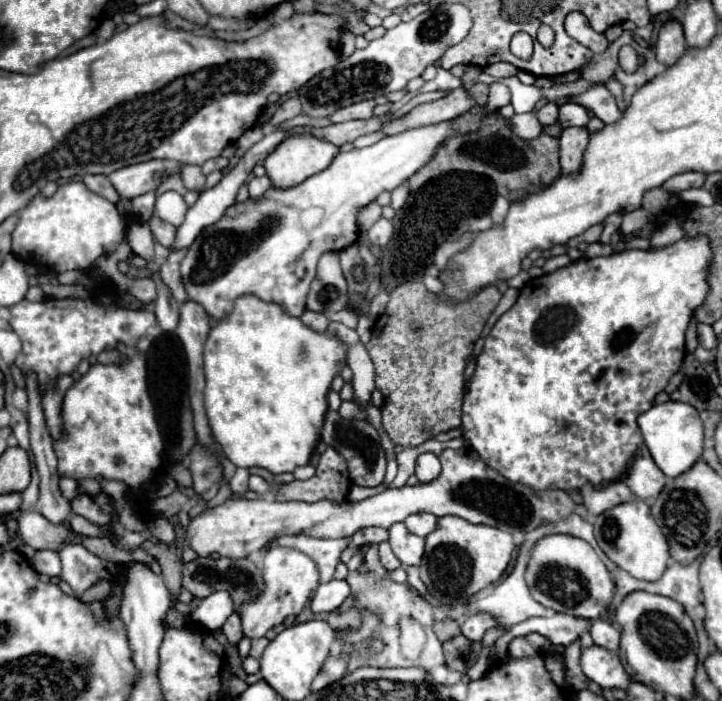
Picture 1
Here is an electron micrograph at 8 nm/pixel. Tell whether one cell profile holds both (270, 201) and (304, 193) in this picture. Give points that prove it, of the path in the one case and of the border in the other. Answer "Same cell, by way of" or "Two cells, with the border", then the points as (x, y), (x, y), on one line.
Same cell, by way of (286, 198)

